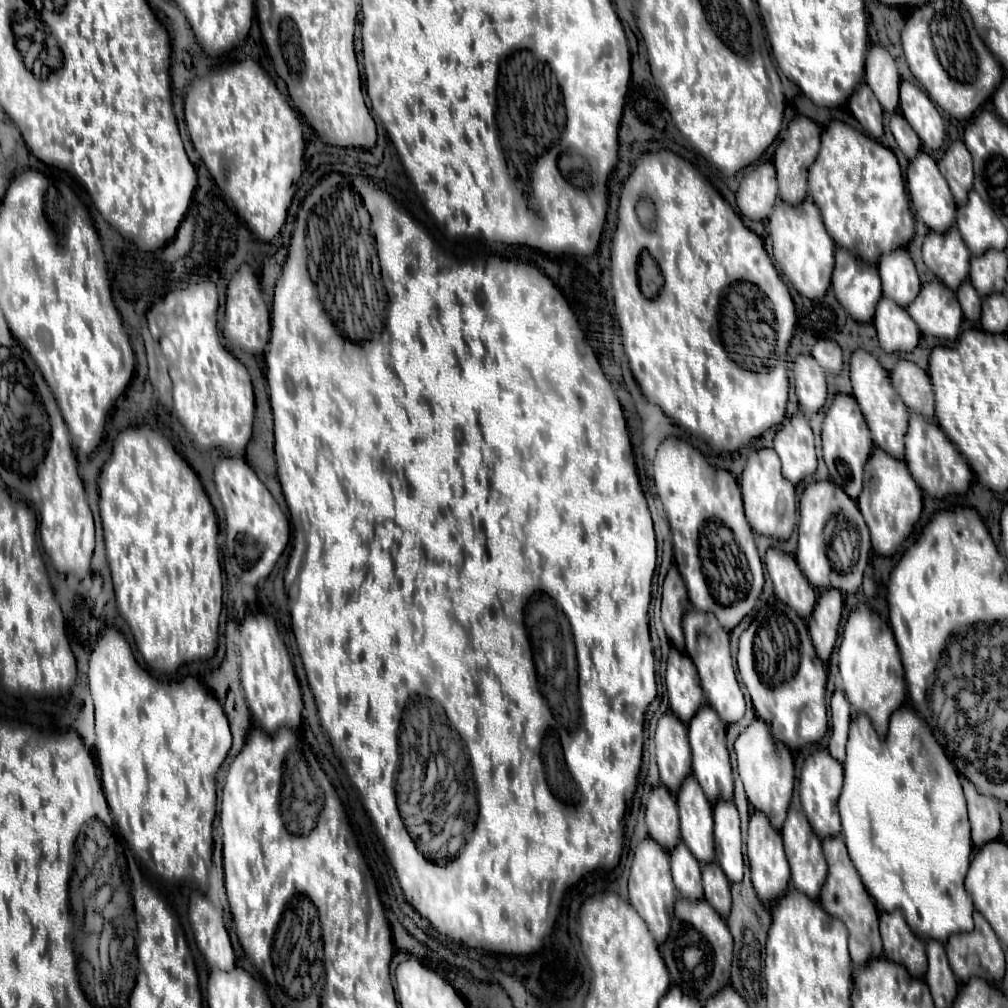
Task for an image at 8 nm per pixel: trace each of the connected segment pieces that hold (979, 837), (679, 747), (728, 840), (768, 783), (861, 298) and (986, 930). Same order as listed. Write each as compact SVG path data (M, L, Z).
M963 781L963 791L967 799L969 809L969 821L971 821L971 839L975 849L983 847L989 841L995 841L999 837L999 813L997 813L997 801L993 797L981 797L969 781Z
M665 713L657 723L655 755L663 785L671 793L677 793L681 783L691 775L691 753L687 727L673 713Z
M729 801L729 805L715 805L715 859L731 883L743 879L743 851L741 851L741 829L739 813Z
M755 719L737 737L735 753L737 753L737 771L743 779L749 803L753 805L755 811L763 813L769 819L775 831L779 831L785 823L795 785L795 771L789 749L785 749L785 745L773 745L773 739L769 737L769 729L765 729L765 723L761 719Z
M837 247L831 289L839 305L857 323L869 323L873 319L875 305L881 299L881 279L873 265L865 265L865 261Z
M975 913L973 919L975 919L975 929L971 933L961 933L961 937L949 937L949 941L945 943L949 965L961 983L967 983L971 977L981 977L989 985L997 985L1003 981L1005 975L1005 955L1001 943L993 933L991 925L985 921L985 917L981 917L981 913Z

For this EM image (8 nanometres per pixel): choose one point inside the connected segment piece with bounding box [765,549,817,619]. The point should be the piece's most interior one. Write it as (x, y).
(791, 588)

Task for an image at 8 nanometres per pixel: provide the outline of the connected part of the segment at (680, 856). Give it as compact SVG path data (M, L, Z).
M681 843L671 857L671 873L673 873L673 883L683 899L689 901L699 901L703 899L703 885L701 885L701 867L699 861L689 853L689 849Z

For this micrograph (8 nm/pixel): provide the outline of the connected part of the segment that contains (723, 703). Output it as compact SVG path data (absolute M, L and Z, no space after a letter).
M693 609L687 611L687 615L683 617L683 632L686 654L697 667L707 703L717 711L723 723L731 725L741 721L745 715L745 697L737 681L737 671L733 669L733 661L731 661L729 633L725 633L725 629L717 625L717 619L711 613L697 613Z

